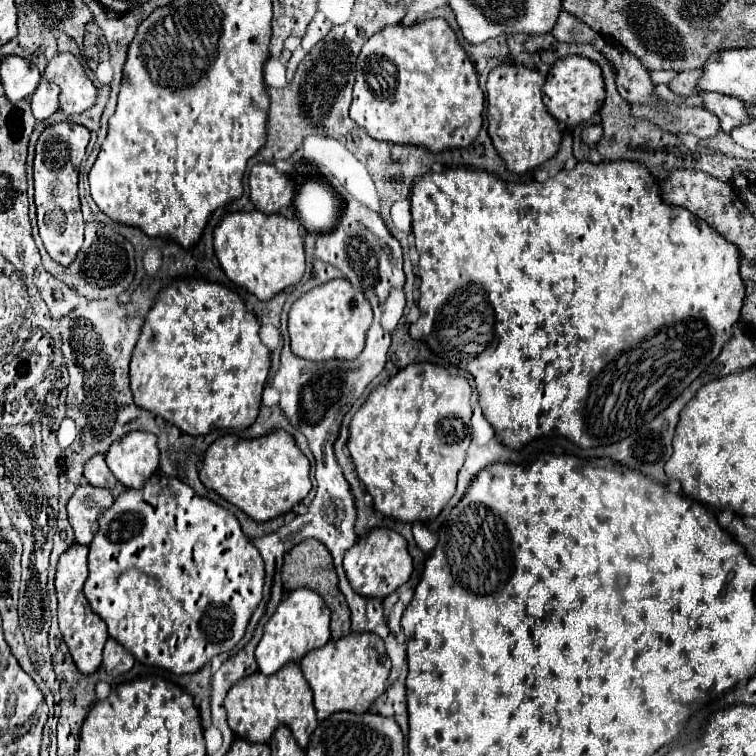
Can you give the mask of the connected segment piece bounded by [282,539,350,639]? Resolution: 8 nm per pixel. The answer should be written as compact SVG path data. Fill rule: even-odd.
M306 539L298 545L294 545L286 555L284 555L284 565L282 565L282 583L288 591L298 589L298 587L310 587L312 591L318 591L328 609L332 611L332 637L338 639L340 635L348 635L350 633L350 609L346 605L344 595L338 589L338 577L334 571L334 563L332 563L332 555L328 553L328 549L318 541L318 539Z

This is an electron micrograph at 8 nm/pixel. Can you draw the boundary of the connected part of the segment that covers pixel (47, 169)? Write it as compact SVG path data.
M56 123L46 127L36 143L34 203L38 211L40 239L48 255L64 267L68 267L76 259L84 239L84 221L78 199L78 167L84 159L88 141L90 131L86 127L76 123Z

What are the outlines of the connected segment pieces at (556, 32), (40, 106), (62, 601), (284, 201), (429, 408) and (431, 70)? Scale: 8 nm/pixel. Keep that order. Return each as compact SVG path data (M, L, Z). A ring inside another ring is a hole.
M560 11L558 21L552 29L552 35L558 41L566 41L566 43L590 43L594 39L594 31L590 27L584 27L576 17L572 17L566 11Z
M42 79L34 91L34 95L30 97L32 103L32 113L38 121L48 119L52 113L58 111L58 87L46 79Z
M72 543L60 555L58 569L56 569L56 597L58 597L58 623L60 623L62 637L72 653L76 667L84 675L90 675L102 663L102 649L104 649L104 643L108 639L108 631L106 631L106 625L102 623L102 619L98 619L98 615L94 615L90 611L90 605L88 605L84 591L82 591L82 585L88 577L86 557L88 557L88 547L78 545L78 543Z
M256 163L250 171L250 199L266 215L278 213L294 201L296 187L288 175L270 163Z
M412 363L400 369L388 383L378 385L366 403L350 421L350 439L348 451L352 455L354 467L366 491L372 495L372 503L384 515L392 515L398 521L432 521L446 507L450 497L456 491L456 475L464 465L470 439L458 439L448 445L442 433L440 421L446 417L460 417L470 427L472 405L470 405L470 383L464 377L450 375L444 367L432 363Z
M430 19L430 21L424 21L424 23L414 23L410 27L406 27L406 25L384 27L382 31L372 35L372 39L362 47L362 53L360 53L358 63L356 63L356 83L354 83L354 99L352 99L352 105L350 105L350 119L356 125L364 127L374 139L386 141L386 143L422 145L422 147L428 147L432 153L444 151L448 147L468 147L482 127L482 111L484 111L484 93L478 85L478 73L474 69L474 63L468 59L468 55L464 53L464 49L458 43L454 31L448 27L448 23L444 19Z

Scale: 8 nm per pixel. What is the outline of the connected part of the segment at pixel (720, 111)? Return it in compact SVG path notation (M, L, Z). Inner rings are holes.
M700 93L700 99L702 107L720 119L724 133L730 133L734 125L746 121L746 105L740 99L730 99L728 95L710 95L710 93Z

